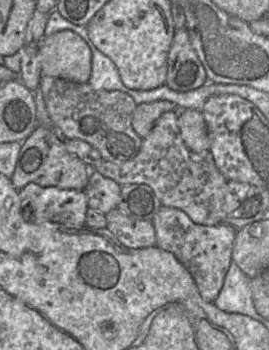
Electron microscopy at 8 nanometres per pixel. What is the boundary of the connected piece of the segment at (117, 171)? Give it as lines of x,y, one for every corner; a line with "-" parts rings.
169,111
157,120
151,132
142,139
138,154
126,162
103,160
91,171
96,171
118,185
148,185
162,205
177,208
201,225
222,224
222,206
226,193
226,178
217,169
209,150
195,153
185,145
178,126
179,115

